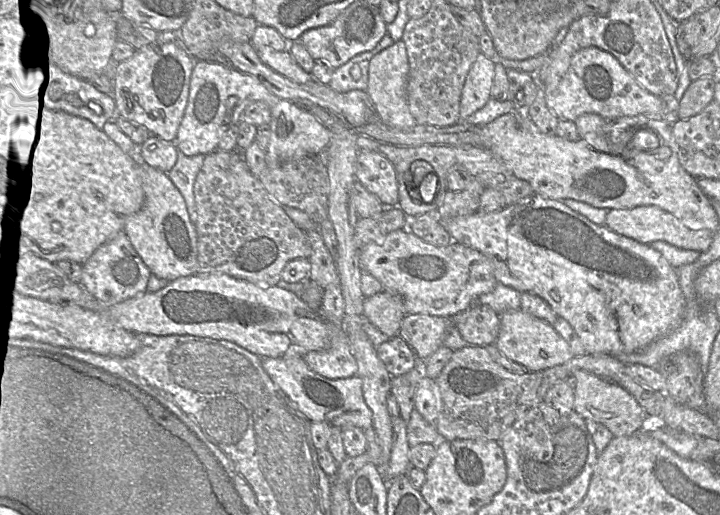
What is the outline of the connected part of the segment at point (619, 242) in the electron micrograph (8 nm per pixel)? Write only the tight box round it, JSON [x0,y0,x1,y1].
[439,194,685,357]

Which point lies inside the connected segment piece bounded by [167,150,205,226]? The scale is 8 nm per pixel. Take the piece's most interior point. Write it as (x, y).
(183, 174)

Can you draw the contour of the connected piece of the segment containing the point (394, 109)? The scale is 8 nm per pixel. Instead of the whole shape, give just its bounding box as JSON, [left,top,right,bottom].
[366,42,416,129]

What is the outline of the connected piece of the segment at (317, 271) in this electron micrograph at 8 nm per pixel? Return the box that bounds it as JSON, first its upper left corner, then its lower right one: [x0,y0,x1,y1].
[305,230,340,289]

